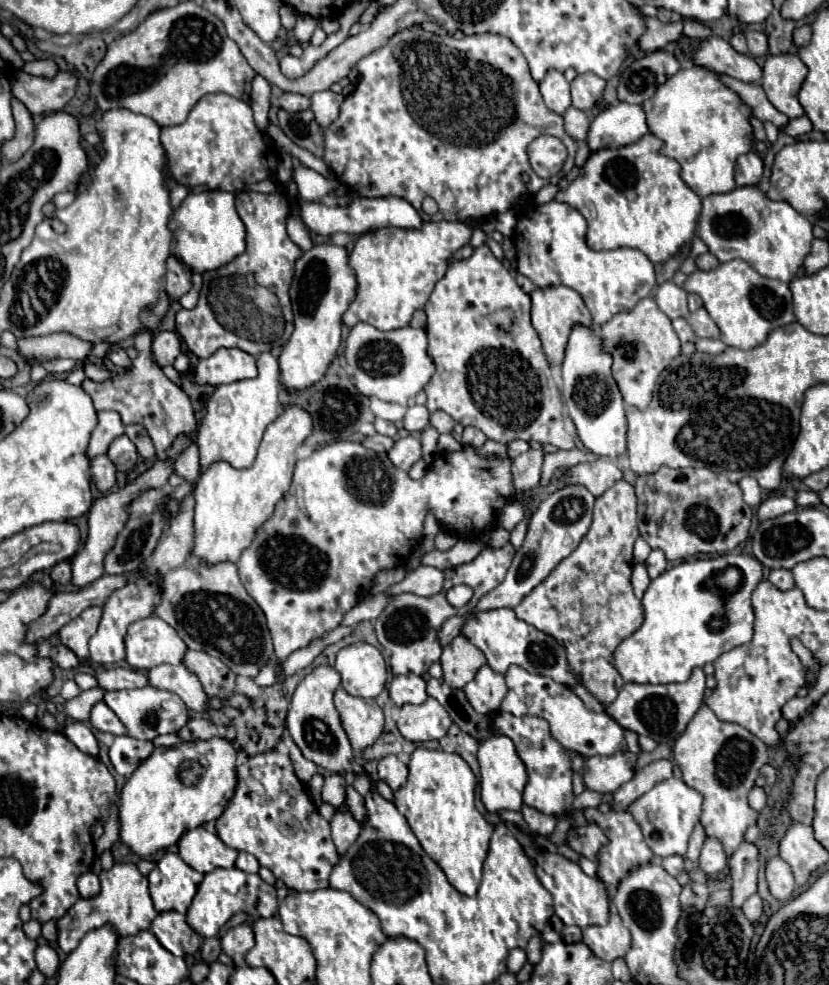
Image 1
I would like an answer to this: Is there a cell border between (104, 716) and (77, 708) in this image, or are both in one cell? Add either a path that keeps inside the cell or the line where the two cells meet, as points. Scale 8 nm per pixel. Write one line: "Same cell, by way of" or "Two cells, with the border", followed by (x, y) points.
Two cells, with the border (88, 723), (90, 721), (90, 713), (93, 709), (93, 706), (97, 702), (103, 701)

